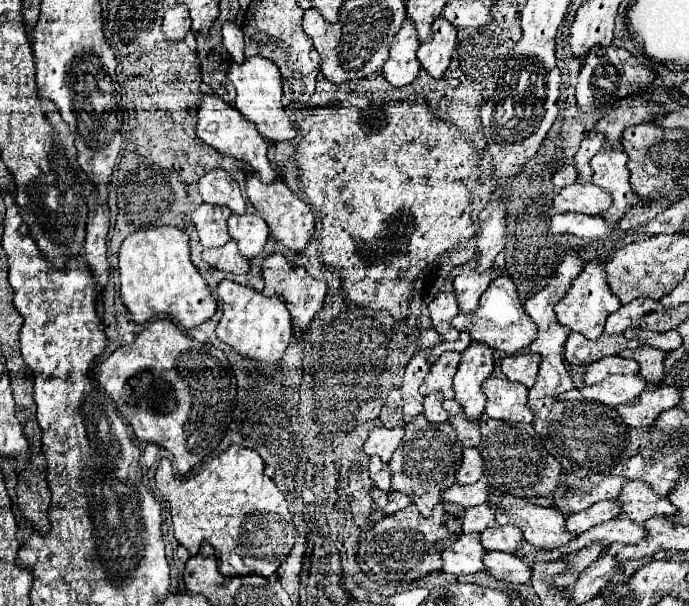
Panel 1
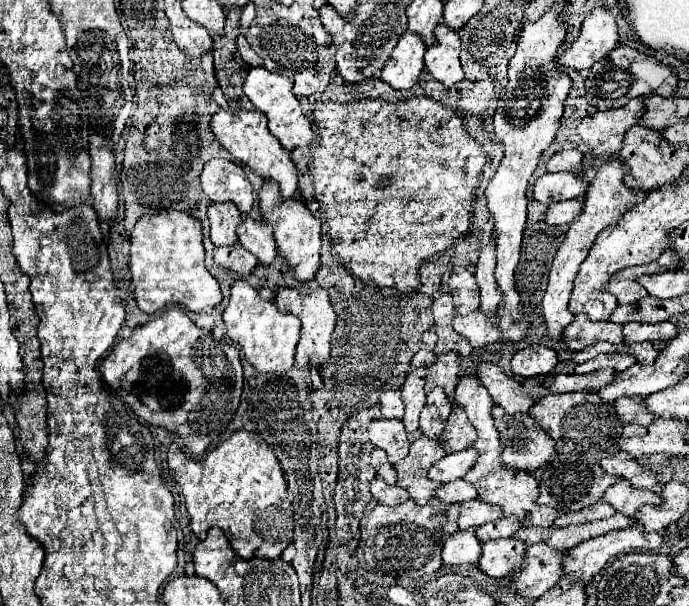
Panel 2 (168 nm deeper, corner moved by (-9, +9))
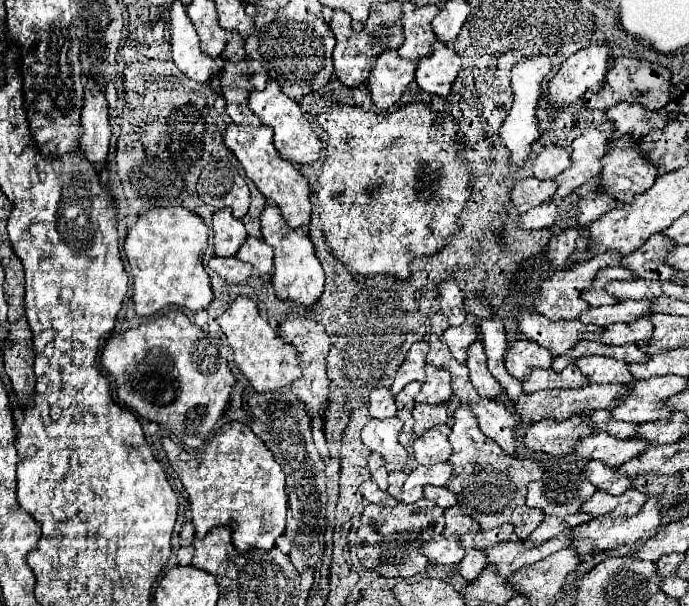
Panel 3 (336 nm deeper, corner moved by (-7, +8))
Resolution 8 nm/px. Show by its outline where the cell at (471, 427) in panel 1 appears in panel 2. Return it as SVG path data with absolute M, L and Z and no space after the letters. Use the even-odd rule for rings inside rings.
M453 404L447 428L437 438L437 442L449 452L461 452L461 450L469 448L469 444L473 442L473 436L475 436L475 432L469 428L469 422L465 420L465 412L461 412L461 408L457 408L457 404Z

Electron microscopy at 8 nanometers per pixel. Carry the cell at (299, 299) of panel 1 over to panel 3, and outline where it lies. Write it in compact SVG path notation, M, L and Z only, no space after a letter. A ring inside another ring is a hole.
M287 315L281 325L279 325L279 333L281 337L285 337L287 341L291 341L291 345L297 347L299 351L299 369L301 369L301 377L297 381L293 381L293 391L295 395L305 403L309 417L315 415L323 415L325 407L327 407L327 393L329 393L329 381L327 381L327 367L325 367L325 357L329 353L331 347L331 339L325 333L323 323L315 321L313 317L299 317L299 315Z

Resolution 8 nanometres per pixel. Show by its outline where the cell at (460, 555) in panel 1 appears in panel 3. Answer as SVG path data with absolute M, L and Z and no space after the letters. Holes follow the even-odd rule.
M431 537L425 541L421 553L431 563L441 565L457 565L465 557L465 549L459 545L459 537Z

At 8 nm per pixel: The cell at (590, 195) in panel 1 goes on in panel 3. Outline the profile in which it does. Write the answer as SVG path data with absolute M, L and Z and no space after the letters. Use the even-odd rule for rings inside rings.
M527 177L515 183L513 191L511 191L511 201L517 207L517 211L527 211L531 207L537 207L541 203L549 203L551 197L557 191L557 181L555 179L535 179L535 177Z

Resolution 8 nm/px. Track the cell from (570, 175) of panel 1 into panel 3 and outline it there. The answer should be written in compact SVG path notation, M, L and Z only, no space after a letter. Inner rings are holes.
M551 145L539 153L539 157L533 163L533 171L537 179L553 179L563 169L567 169L567 165L571 165L569 151Z

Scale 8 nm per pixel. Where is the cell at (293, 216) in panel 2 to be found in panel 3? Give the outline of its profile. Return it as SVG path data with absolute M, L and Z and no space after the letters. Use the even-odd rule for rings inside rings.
M267 203L265 209L261 211L259 219L261 219L261 233L263 233L265 243L275 249L273 287L277 291L277 297L281 300L297 301L305 307L311 307L323 291L323 269L321 269L321 263L315 255L311 237L305 233L303 227L291 229L283 221L279 207L275 203ZM297 291L299 291L299 295L297 295Z

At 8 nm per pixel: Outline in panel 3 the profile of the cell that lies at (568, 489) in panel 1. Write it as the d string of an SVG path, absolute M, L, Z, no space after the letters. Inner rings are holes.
M575 453L567 455L567 457L549 457L545 459L545 471L543 477L539 481L533 481L527 487L527 505L529 507L539 507L545 515L553 515L553 517L567 517L573 513L581 511L581 505L597 491L595 485L591 485L587 481L587 477L583 477L583 465L587 461L575 457Z

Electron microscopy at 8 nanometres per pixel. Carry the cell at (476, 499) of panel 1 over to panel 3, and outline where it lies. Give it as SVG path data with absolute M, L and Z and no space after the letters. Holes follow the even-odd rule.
M425 485L425 499L431 499L439 507L453 507L457 505L457 497L447 489L447 487L433 487Z

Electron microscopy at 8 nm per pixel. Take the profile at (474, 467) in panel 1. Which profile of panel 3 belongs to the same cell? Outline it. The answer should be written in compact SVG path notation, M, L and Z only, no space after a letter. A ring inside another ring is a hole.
M435 463L431 467L417 467L415 471L409 473L407 481L405 481L405 489L411 489L415 485L437 485L437 487L445 487L447 481L453 477L453 469L451 463Z

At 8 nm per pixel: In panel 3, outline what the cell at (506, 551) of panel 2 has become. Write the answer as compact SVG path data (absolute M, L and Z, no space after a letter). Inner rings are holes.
M471 549L467 551L467 555L463 557L463 561L457 565L459 575L463 575L467 581L473 581L475 577L479 577L479 573L487 567L487 553L481 549Z

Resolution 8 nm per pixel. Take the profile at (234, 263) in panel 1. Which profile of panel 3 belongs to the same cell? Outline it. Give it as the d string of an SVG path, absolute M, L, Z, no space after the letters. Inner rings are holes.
M213 257L209 261L209 267L221 275L227 283L245 283L249 275L253 273L253 267L245 261L239 261L237 257Z

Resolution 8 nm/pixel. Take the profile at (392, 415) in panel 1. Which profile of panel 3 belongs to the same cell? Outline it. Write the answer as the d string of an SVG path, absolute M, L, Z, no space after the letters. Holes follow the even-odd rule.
M381 387L381 389L373 389L371 397L369 397L369 413L375 419L387 419L387 417L395 417L397 409L395 409L395 397L389 393L389 389Z

